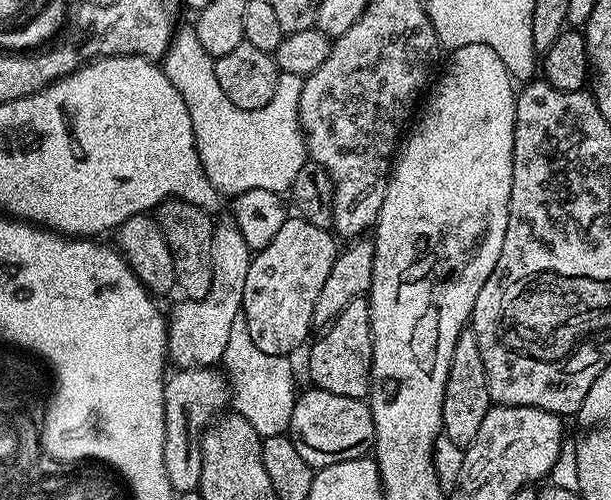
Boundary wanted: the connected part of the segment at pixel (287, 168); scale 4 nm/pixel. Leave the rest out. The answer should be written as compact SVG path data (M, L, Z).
M192 25L181 26L172 36L162 66L166 77L170 77L170 85L174 85L174 89L182 93L182 101L186 101L202 169L217 193L235 197L250 189L284 193L291 188L298 171L306 162L304 134L300 132L298 117L298 105L304 88L301 76L281 71L278 89L274 89L274 97L270 97L262 109L238 109L238 105L222 93L213 56L202 49Z

